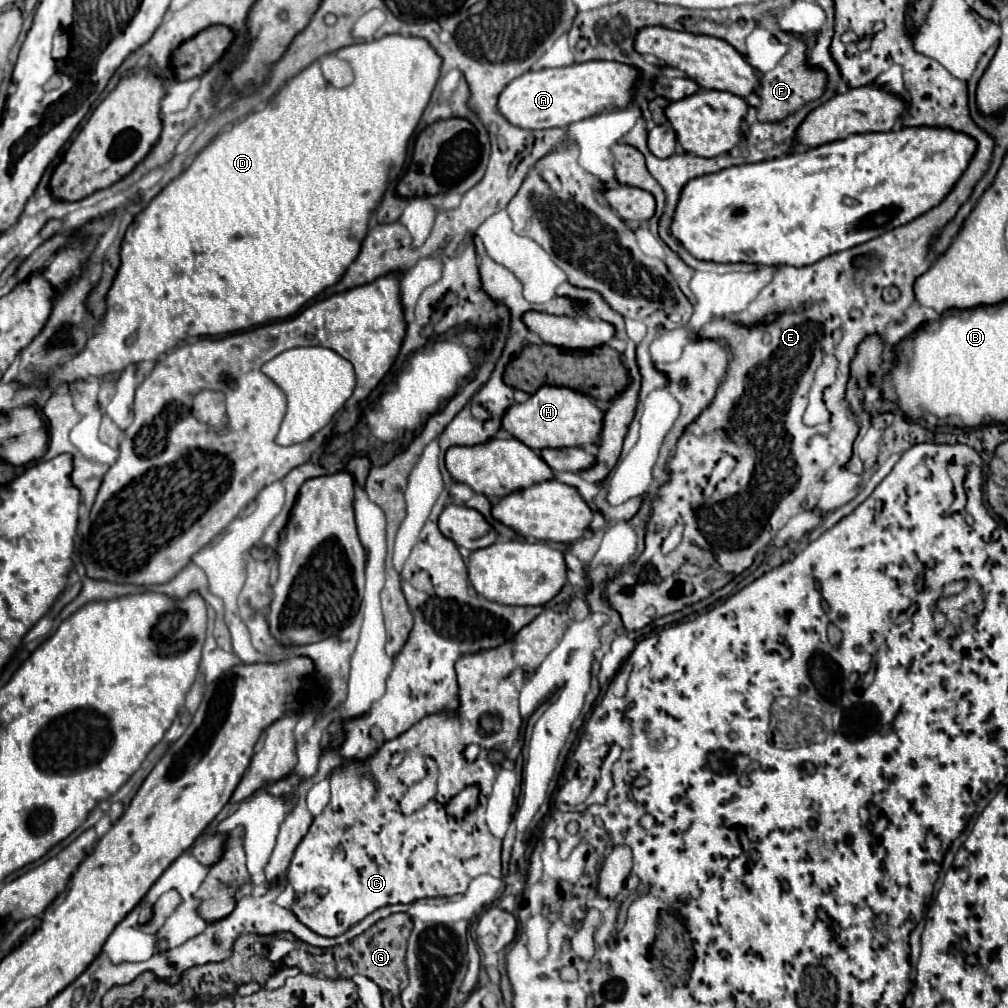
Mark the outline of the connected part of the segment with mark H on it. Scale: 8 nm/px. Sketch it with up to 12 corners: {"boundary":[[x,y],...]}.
{"boundary":[[567,387],[515,390],[503,429],[531,449],[601,439],[605,411]]}

